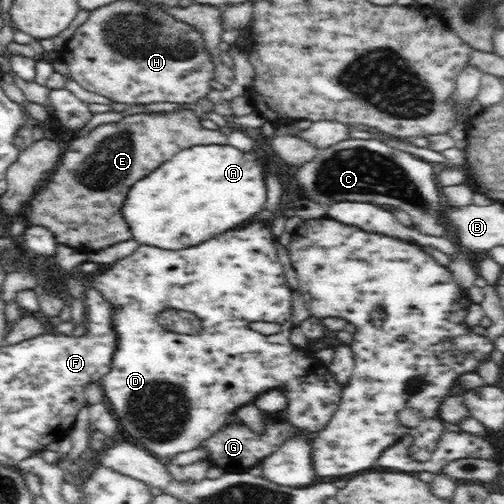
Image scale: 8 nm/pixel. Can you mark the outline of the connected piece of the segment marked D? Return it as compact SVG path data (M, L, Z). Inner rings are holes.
M262 222L250 224L246 228L234 228L227 230L224 234L211 238L208 242L200 244L200 246L189 246L188 248L180 248L176 250L164 250L157 246L138 246L136 252L130 256L126 256L124 260L116 261L112 267L106 269L103 273L95 276L92 286L97 288L106 300L110 300L115 306L116 323L115 329L119 336L119 347L115 350L112 359L112 368L110 372L102 379L102 388L104 388L105 396L112 405L114 414L118 416L122 428L126 434L130 434L136 444L146 448L148 451L156 455L163 461L169 460L180 452L188 452L194 448L200 449L201 446L215 435L227 422L229 414L235 412L238 407L242 407L248 403L254 403L260 395L272 389L278 389L283 386L283 394L287 398L287 407L282 410L287 414L289 422L295 428L305 428L306 430L315 430L319 432L330 422L332 415L336 412L342 396L343 384L336 382L331 375L328 366L318 364L316 357L308 355L308 352L302 348L292 348L290 343L290 330L293 328L292 316L294 309L292 308L292 286L288 284L288 278L285 276L283 265L279 261L270 227ZM167 308L176 308L176 310L189 311L194 313L202 321L202 331L190 335L176 335L170 331L164 330L157 322L157 316L161 311ZM250 322L276 322L280 324L280 332L272 335L260 334L254 330L248 329Z

